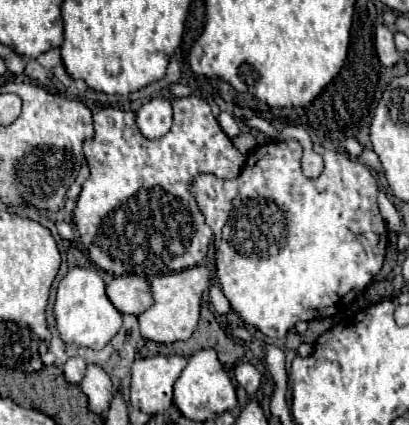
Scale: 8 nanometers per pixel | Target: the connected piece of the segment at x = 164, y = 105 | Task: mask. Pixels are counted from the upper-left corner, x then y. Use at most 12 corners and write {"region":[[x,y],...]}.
{"region":[[152,99],[136,113],[146,139],[160,139],[172,127],[168,99]]}

